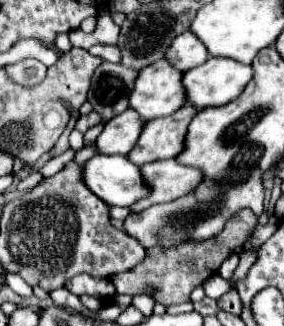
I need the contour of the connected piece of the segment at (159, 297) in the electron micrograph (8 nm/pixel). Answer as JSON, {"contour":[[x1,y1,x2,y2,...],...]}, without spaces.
{"contour":[[244,209,242,213,232,217,226,223,226,229,218,237,212,237,212,241,200,241,200,243,186,241,186,245,178,245,174,249,150,249,146,251,146,261,142,261,142,265,134,267,132,271,118,273,112,277,116,293,128,293,128,295,146,293,156,303,162,303,164,307,184,303,190,299,190,293,194,287,202,285,210,275,214,275,220,263,248,241,256,225,258,225,258,217,250,209]]}

